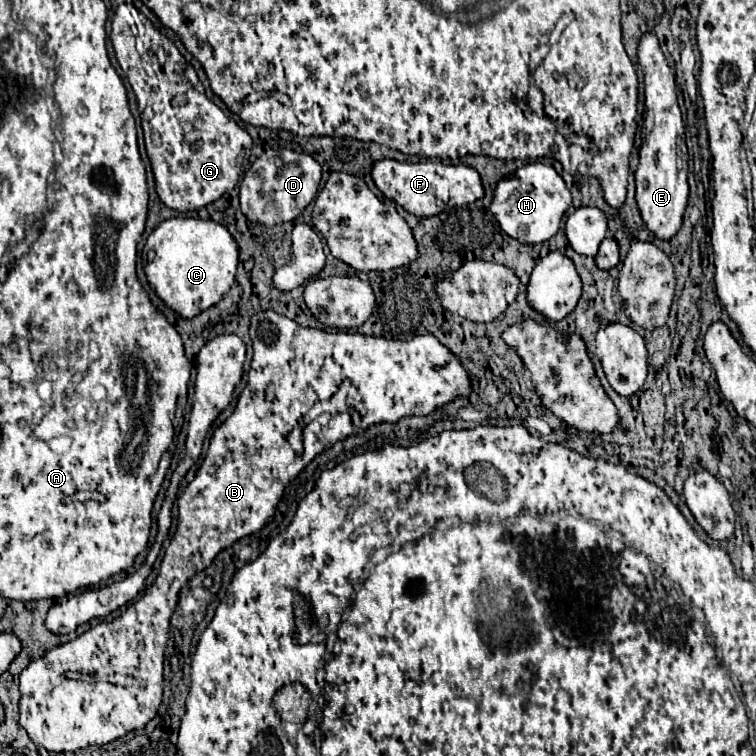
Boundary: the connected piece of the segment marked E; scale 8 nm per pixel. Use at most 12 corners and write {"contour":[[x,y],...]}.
{"contour":[[648,32],[638,46],[646,114],[636,202],[670,242],[688,206],[685,123]]}

